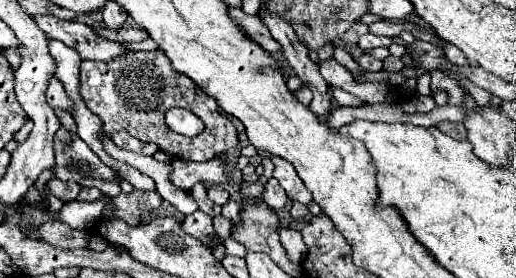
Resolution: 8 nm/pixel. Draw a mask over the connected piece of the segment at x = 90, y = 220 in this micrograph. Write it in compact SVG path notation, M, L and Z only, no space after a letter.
M103 195L95 203L85 203L85 201L69 201L63 205L59 217L63 223L75 227L75 229L91 229L97 223L97 217L101 217L103 205L107 197Z

